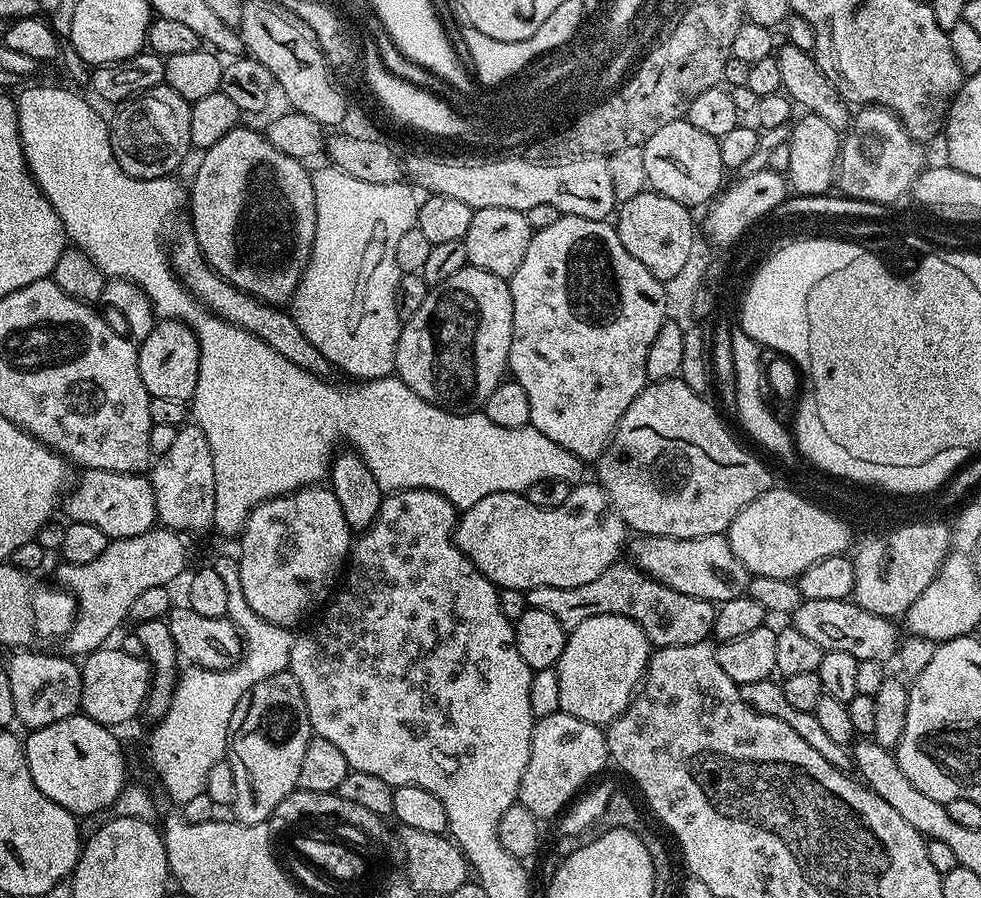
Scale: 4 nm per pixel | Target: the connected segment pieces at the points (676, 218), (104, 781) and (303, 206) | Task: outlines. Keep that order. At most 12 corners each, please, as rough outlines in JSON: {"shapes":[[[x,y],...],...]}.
{"shapes":[[[645,190],[619,205],[628,253],[665,282],[691,258],[689,205]],[[83,714],[31,729],[34,786],[77,818],[126,787],[109,725]],[[237,126],[201,156],[192,227],[284,306],[312,253],[312,172]]]}

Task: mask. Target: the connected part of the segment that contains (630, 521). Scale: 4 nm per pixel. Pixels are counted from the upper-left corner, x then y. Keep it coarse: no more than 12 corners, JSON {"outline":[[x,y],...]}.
{"outline":[[679,378],[595,465],[633,533],[724,534],[767,466]]}

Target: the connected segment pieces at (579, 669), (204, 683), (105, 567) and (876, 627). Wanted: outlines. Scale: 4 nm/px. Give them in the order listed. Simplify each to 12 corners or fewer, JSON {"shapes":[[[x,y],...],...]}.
{"shapes":[[[625,616],[568,632],[560,711],[607,726],[654,651]],[[235,555],[212,560],[240,633],[235,667],[185,667],[148,740],[168,796],[202,794],[238,702],[288,671],[293,633],[242,594]],[[157,526],[61,563],[69,657],[105,647],[145,590],[185,575],[185,533]],[[801,599],[791,627],[825,652],[891,661],[887,616],[851,599]]]}

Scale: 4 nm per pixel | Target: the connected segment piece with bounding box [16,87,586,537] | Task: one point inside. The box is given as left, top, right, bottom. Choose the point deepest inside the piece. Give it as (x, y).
(273, 427)

